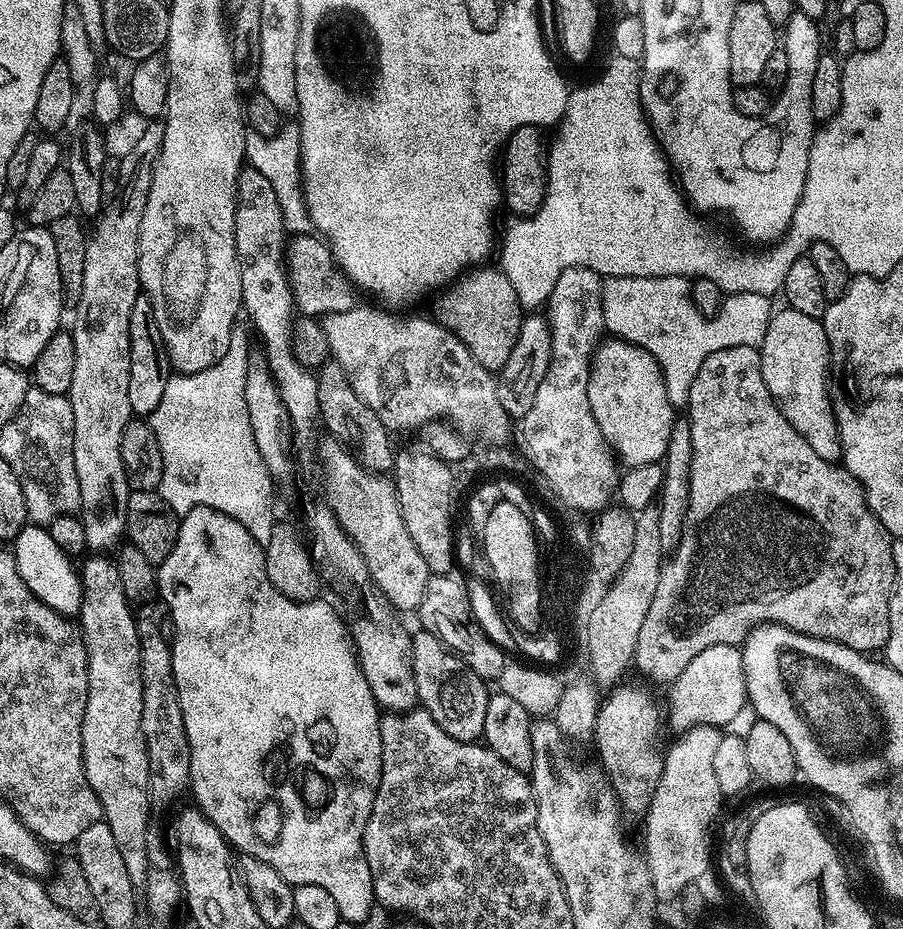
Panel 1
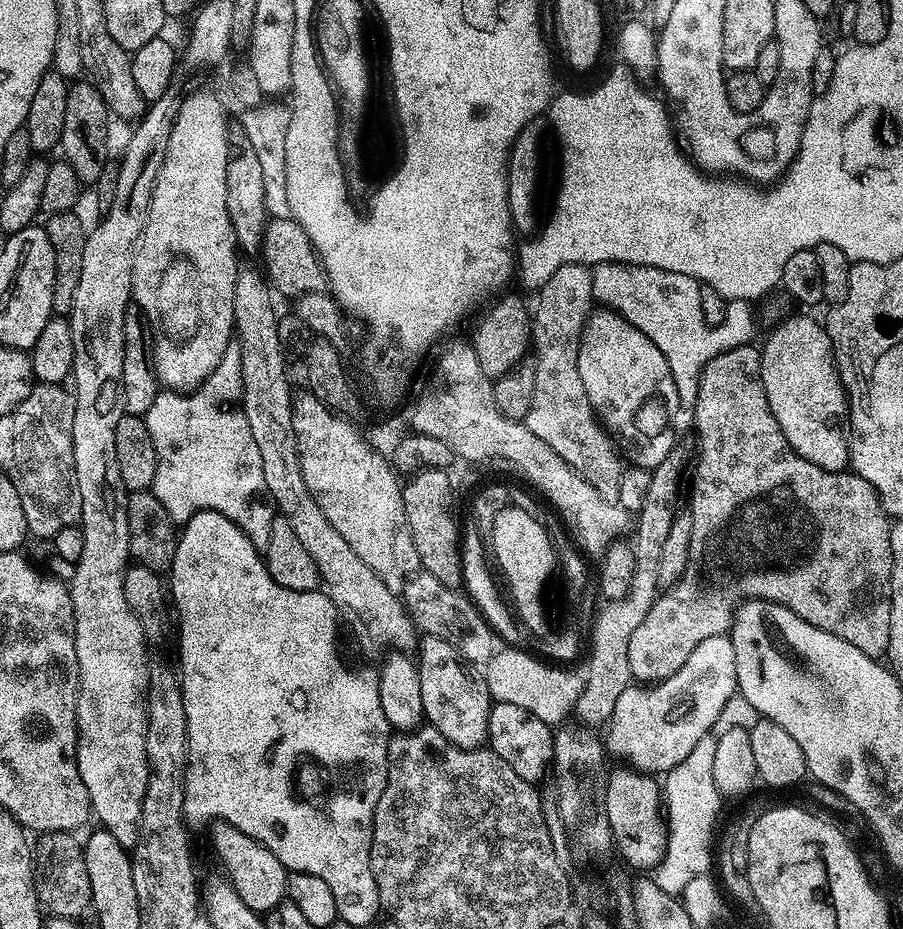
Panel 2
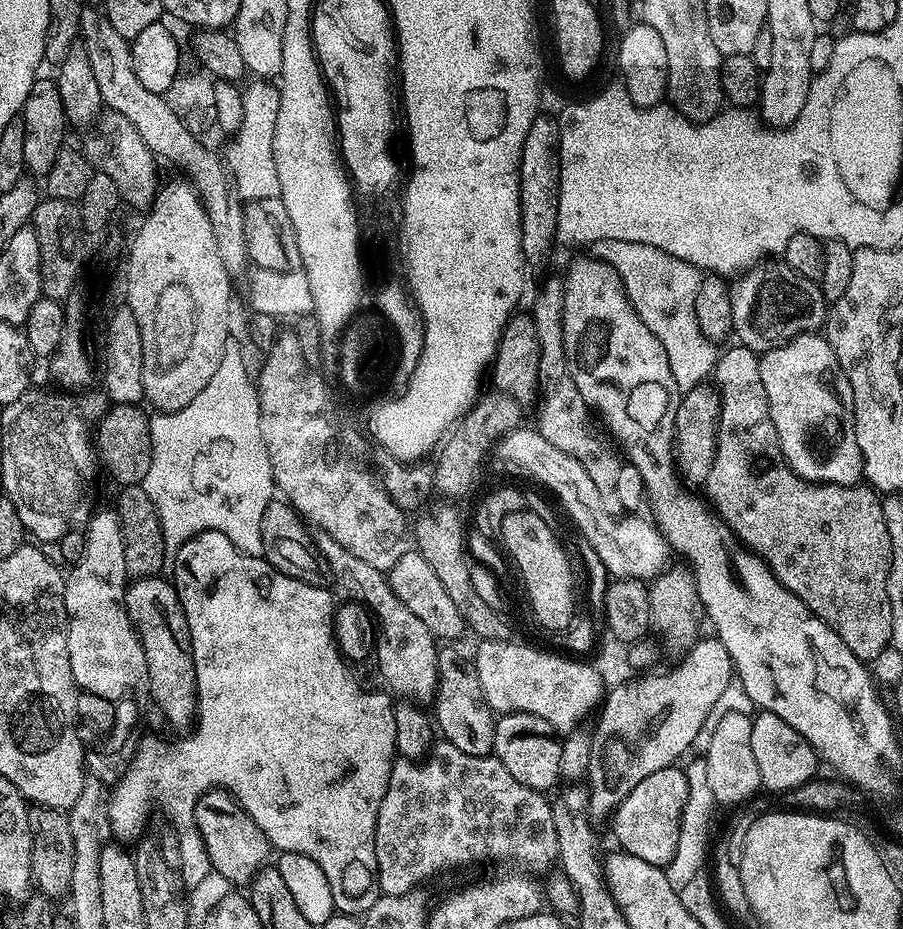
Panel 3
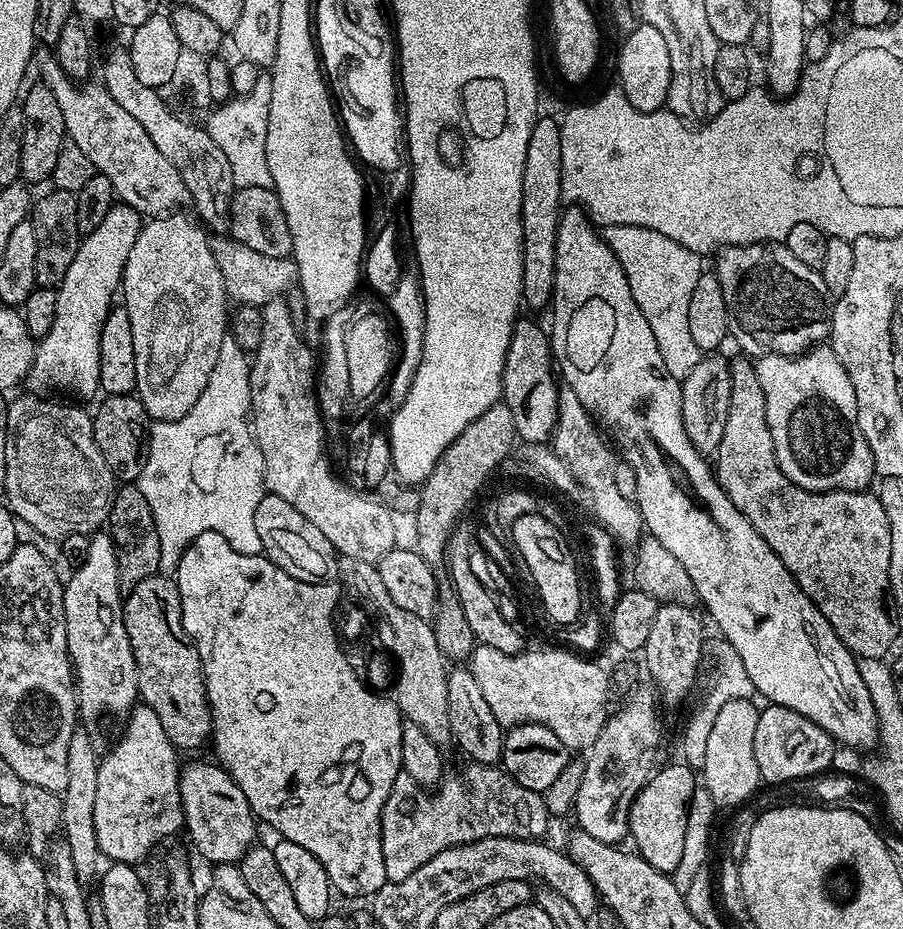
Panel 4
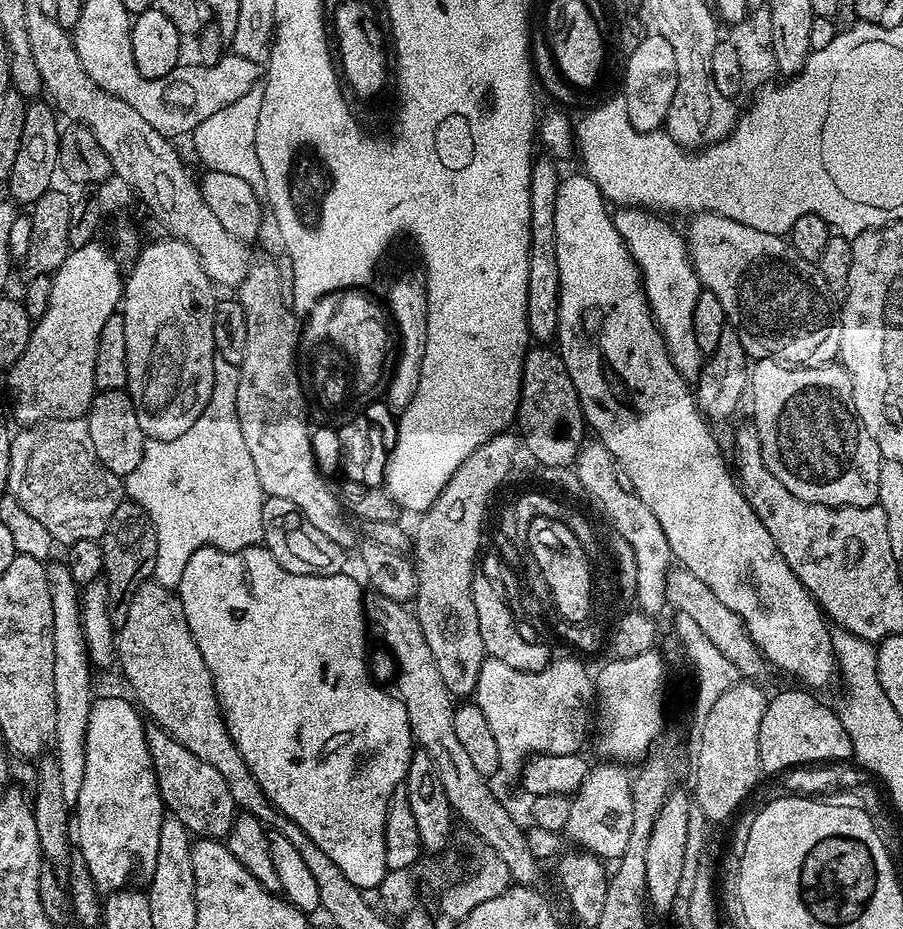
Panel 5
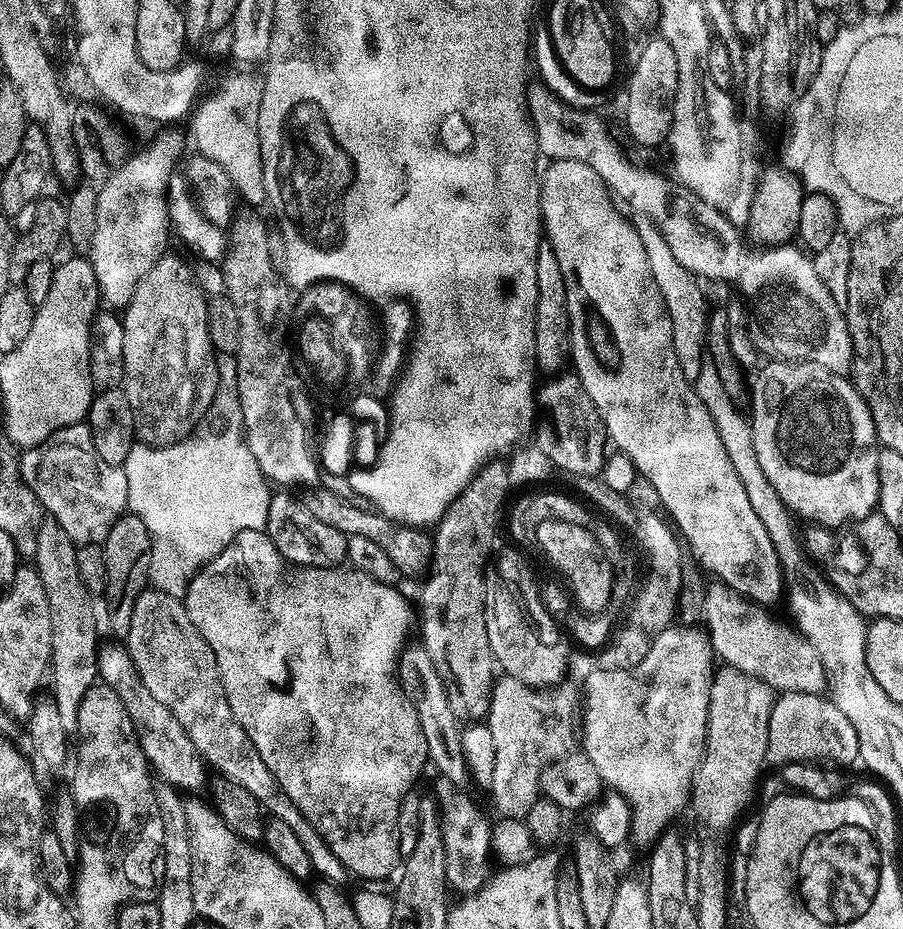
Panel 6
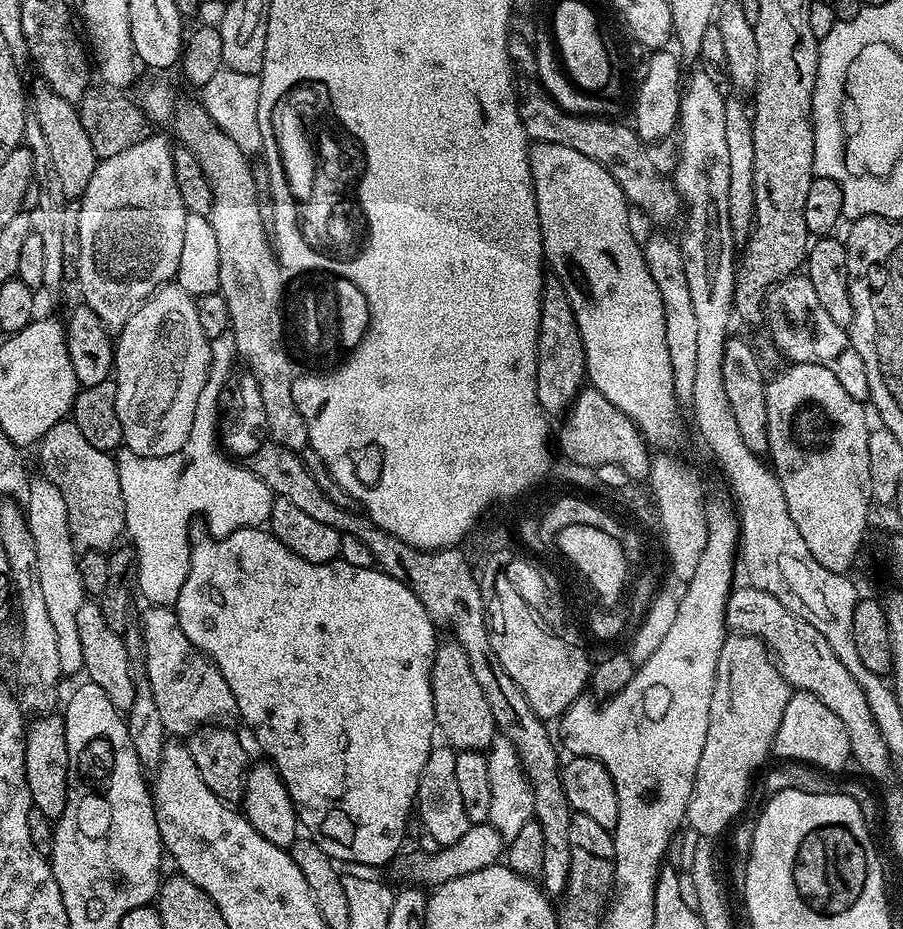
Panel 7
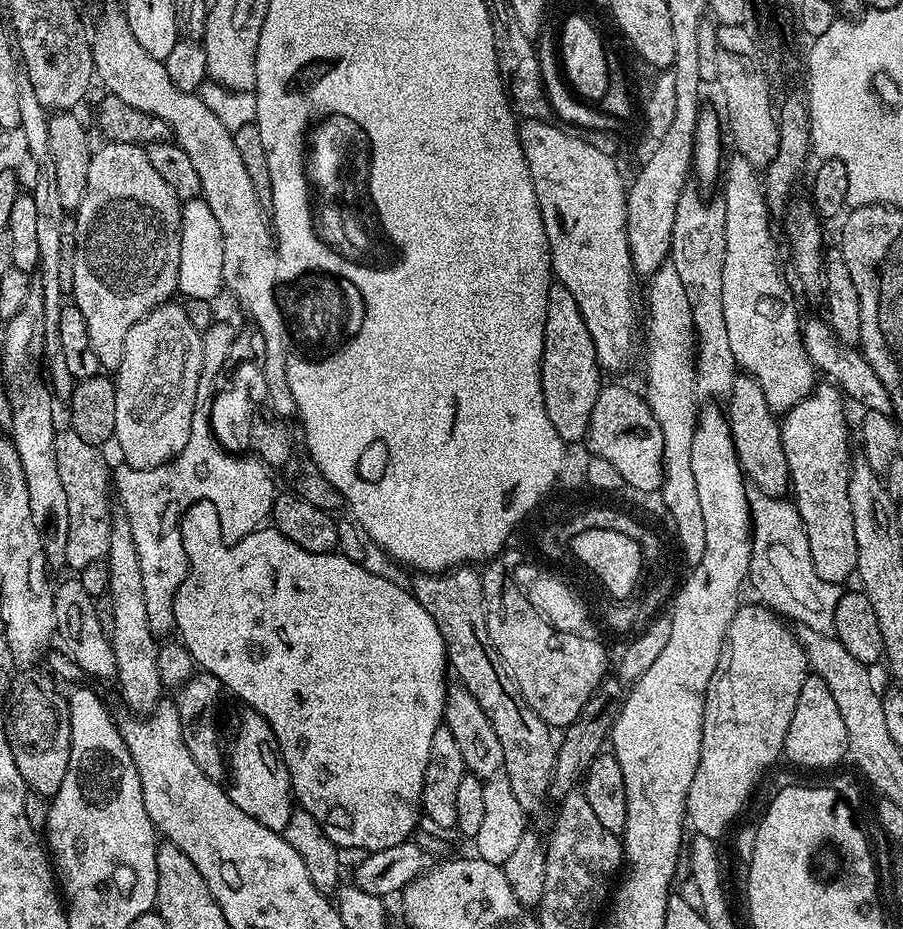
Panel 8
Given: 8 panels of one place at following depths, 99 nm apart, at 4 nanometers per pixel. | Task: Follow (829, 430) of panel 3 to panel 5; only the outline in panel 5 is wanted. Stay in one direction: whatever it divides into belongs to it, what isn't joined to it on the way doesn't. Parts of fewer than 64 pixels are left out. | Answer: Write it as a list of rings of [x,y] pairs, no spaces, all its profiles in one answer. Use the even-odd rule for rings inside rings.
[[[777,359],[758,360],[750,368],[750,400],[751,396],[750,420],[756,426],[762,458],[770,474],[774,474],[774,478],[778,478],[778,482],[794,494],[794,498],[831,508],[865,508],[877,503],[882,457],[878,442],[870,438],[870,430],[866,430],[858,418],[848,371],[843,366],[833,362],[823,364],[821,368],[797,368],[782,364]]]

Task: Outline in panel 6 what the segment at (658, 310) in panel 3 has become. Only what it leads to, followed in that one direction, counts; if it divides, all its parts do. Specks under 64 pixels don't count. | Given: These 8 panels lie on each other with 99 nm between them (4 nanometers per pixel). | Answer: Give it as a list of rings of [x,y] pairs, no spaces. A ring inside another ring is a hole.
[[[636,216],[634,220],[638,238],[646,250],[646,262],[650,262],[650,270],[654,274],[654,282],[658,282],[658,290],[662,290],[662,298],[666,302],[666,310],[670,314],[670,326],[674,334],[674,354],[678,354],[678,366],[682,366],[682,374],[690,382],[698,378],[700,364],[706,359],[704,335],[708,332],[709,305],[704,302],[704,292],[700,289],[701,281],[692,275],[678,258],[666,246],[666,238],[650,222],[650,218]]]

